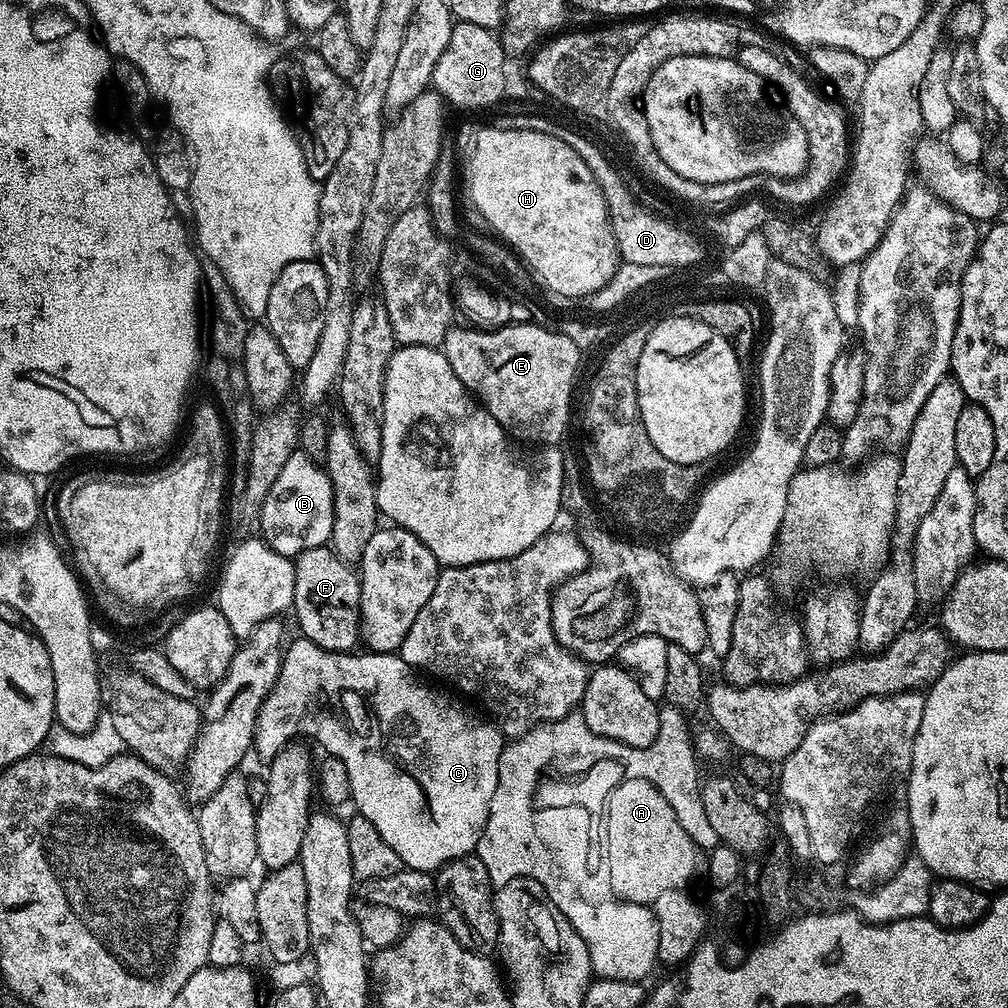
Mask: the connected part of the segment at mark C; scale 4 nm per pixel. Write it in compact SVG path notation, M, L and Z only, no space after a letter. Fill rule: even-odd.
M296 638L293 644L291 641L284 653L284 661L280 667L276 684L267 699L264 700L264 705L260 707L260 714L256 719L254 752L257 752L264 759L264 762L271 762L279 752L285 751L291 745L288 743L296 735L313 736L325 748L323 751L327 755L336 756L344 763L346 774L350 774L352 800L357 806L359 815L374 822L374 826L378 826L378 834L382 834L382 838L386 838L386 842L395 850L398 858L402 858L405 869L432 874L439 870L443 864L449 864L451 860L457 860L459 856L475 853L490 814L490 798L494 798L494 790L498 786L498 758L502 758L506 737L495 723L471 716L462 705L455 704L450 697L443 696L442 693L435 692L432 688L427 688L419 680L421 677L399 654L367 650L361 652L361 656L345 652L328 652L326 649L318 647L314 642L303 638Z

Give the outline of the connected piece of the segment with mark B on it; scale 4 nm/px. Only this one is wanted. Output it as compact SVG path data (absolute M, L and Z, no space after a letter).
M303 450L294 451L271 486L262 508L260 532L274 551L289 558L306 550L325 547L331 541L334 526L332 483L327 471Z

